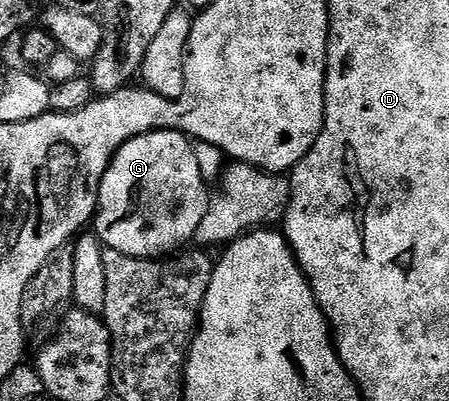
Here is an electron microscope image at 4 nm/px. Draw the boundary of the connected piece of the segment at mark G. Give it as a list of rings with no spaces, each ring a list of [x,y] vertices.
[[[162,130],[136,136],[113,156],[113,161],[103,174],[101,188],[97,191],[96,235],[106,248],[119,250],[119,254],[127,254],[140,260],[168,257],[185,246],[180,244],[192,241],[196,237],[207,207],[205,187],[207,181],[200,173],[193,145],[186,133]]]

